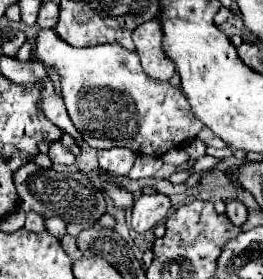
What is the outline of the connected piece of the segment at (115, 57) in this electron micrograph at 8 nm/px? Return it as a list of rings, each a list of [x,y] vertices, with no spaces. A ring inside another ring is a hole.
[[[42,29],[34,37],[34,61],[58,71],[64,105],[76,129],[84,135],[84,141],[94,149],[110,149],[110,147],[126,147],[134,153],[142,155],[164,155],[168,149],[182,145],[184,141],[196,137],[204,127],[200,119],[190,111],[190,103],[186,103],[186,95],[180,89],[174,89],[170,83],[160,83],[144,75],[138,55],[134,51],[126,51],[122,45],[96,45],[86,49],[76,49],[62,41],[54,29]]]

